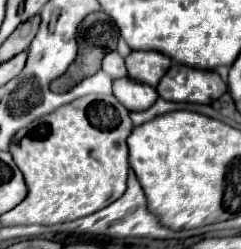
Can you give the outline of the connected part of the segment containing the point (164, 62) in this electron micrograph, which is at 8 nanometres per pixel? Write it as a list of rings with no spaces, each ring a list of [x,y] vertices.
[[[154,50],[130,52],[126,56],[126,68],[128,68],[128,76],[132,80],[138,80],[138,82],[144,82],[150,86],[158,86],[160,78],[170,68],[170,58],[160,52],[154,52]]]

